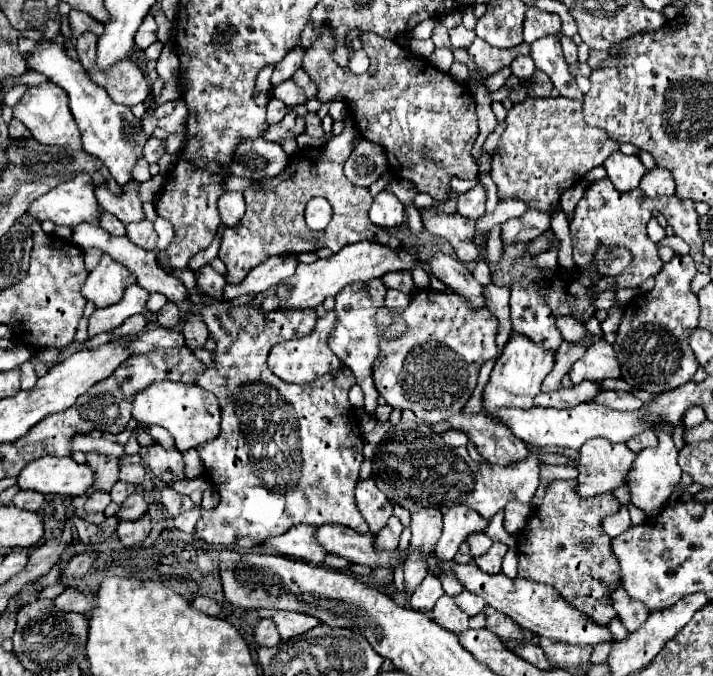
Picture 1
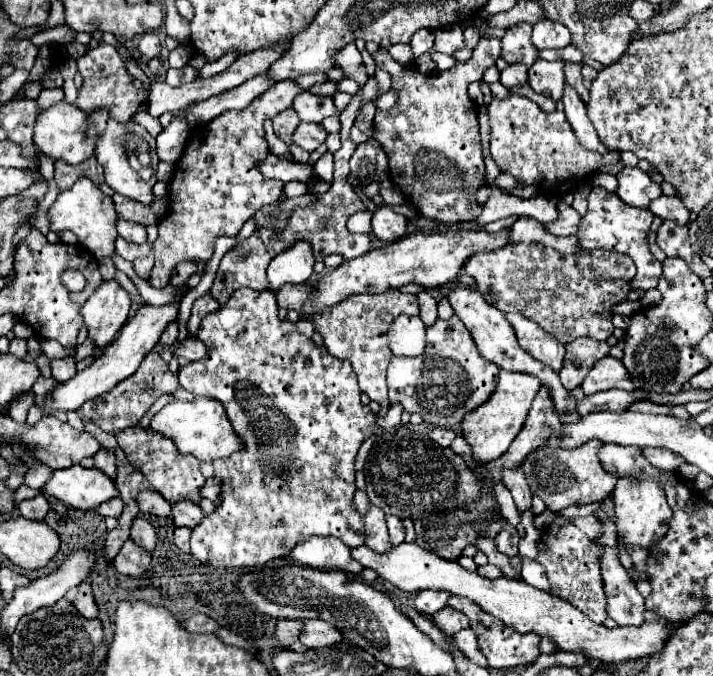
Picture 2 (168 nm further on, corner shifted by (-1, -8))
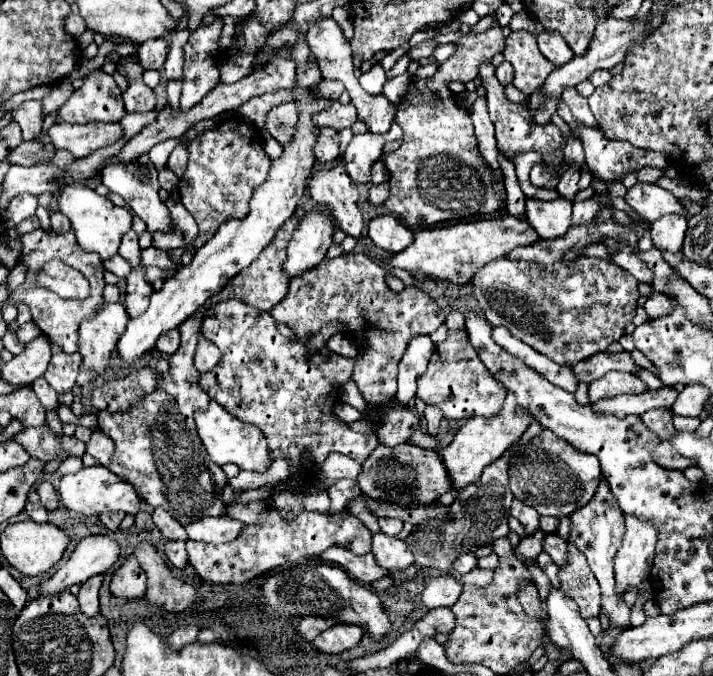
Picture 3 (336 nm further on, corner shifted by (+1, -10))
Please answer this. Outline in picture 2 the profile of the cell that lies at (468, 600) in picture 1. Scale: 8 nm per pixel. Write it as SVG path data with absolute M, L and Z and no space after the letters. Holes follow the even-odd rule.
M445 606L441 612L433 614L433 624L435 624L439 630L443 630L445 634L451 636L451 634L459 632L461 628L467 628L467 626L469 626L469 620L467 620L465 614L453 610L451 606Z

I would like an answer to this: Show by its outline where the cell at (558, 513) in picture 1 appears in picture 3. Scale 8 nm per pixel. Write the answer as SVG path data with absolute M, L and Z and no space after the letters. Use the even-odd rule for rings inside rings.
M569 542L567 546L567 562L559 566L559 580L561 580L561 590L577 602L583 620L599 616L601 612L599 584L583 552L573 542Z

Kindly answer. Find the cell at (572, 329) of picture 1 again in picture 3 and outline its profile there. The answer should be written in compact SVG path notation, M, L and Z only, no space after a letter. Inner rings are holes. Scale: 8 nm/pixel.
M597 352L579 364L571 366L573 374L577 376L579 382L591 382L611 370L621 370L621 372L635 372L637 364L631 360L629 352L619 352L619 354L609 354L609 352Z

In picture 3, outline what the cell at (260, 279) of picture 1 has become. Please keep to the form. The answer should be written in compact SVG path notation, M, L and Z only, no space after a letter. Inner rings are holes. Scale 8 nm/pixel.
M309 212L303 216L303 224L295 230L295 236L287 248L287 260L283 262L283 272L289 278L313 270L325 258L331 246L335 226L325 214Z

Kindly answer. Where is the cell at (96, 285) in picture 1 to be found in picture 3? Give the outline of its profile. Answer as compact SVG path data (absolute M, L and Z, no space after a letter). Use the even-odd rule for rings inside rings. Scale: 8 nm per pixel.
M103 302L93 318L87 318L79 326L79 354L83 356L83 370L93 370L99 378L115 350L115 340L125 332L129 314L121 302Z

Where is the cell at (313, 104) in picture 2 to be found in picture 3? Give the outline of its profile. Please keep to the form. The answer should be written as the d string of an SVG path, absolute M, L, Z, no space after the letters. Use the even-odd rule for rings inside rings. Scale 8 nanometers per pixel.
M331 100L331 104L327 108L315 112L311 116L311 120L319 128L329 126L329 128L341 130L341 128L349 128L357 120L357 112L351 104L341 104L339 100Z

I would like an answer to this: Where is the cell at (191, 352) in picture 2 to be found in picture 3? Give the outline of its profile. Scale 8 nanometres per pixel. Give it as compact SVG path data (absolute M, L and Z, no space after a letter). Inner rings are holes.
M203 336L199 338L197 350L195 350L195 368L199 372L207 372L211 370L215 364L219 364L221 356L219 356L219 348L215 348L215 344L211 344L209 340L205 340Z

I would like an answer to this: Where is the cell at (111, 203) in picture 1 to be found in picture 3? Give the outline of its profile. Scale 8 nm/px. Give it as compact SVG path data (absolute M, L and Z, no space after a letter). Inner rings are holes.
M131 228L125 236L123 236L123 240L121 240L121 246L119 246L119 254L135 268L135 266L139 266L139 244L137 244L137 232Z

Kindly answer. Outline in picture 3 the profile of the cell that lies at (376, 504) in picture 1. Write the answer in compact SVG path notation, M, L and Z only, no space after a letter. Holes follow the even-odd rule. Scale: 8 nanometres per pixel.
M383 532L373 534L371 552L381 568L407 568L407 564L413 564L413 554L407 548L407 544L399 538L389 538Z

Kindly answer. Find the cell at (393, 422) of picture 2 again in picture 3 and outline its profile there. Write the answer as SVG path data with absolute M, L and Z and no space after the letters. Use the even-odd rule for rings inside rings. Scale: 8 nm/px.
M411 336L405 354L399 362L399 388L397 402L405 406L415 396L415 380L427 370L427 360L431 358L433 342L429 336Z

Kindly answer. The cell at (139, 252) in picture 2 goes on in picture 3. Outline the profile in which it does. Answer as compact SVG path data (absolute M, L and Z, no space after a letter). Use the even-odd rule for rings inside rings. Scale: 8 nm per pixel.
M153 246L141 250L141 264L143 266L159 266L167 272L167 276L173 276L173 272L179 268L179 264L171 264L171 260L167 260L167 252L157 250Z

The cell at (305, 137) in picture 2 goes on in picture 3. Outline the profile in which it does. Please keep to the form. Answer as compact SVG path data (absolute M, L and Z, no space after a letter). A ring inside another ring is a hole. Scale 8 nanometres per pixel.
M319 128L317 130L313 154L321 164L333 162L339 156L339 136L333 128Z

